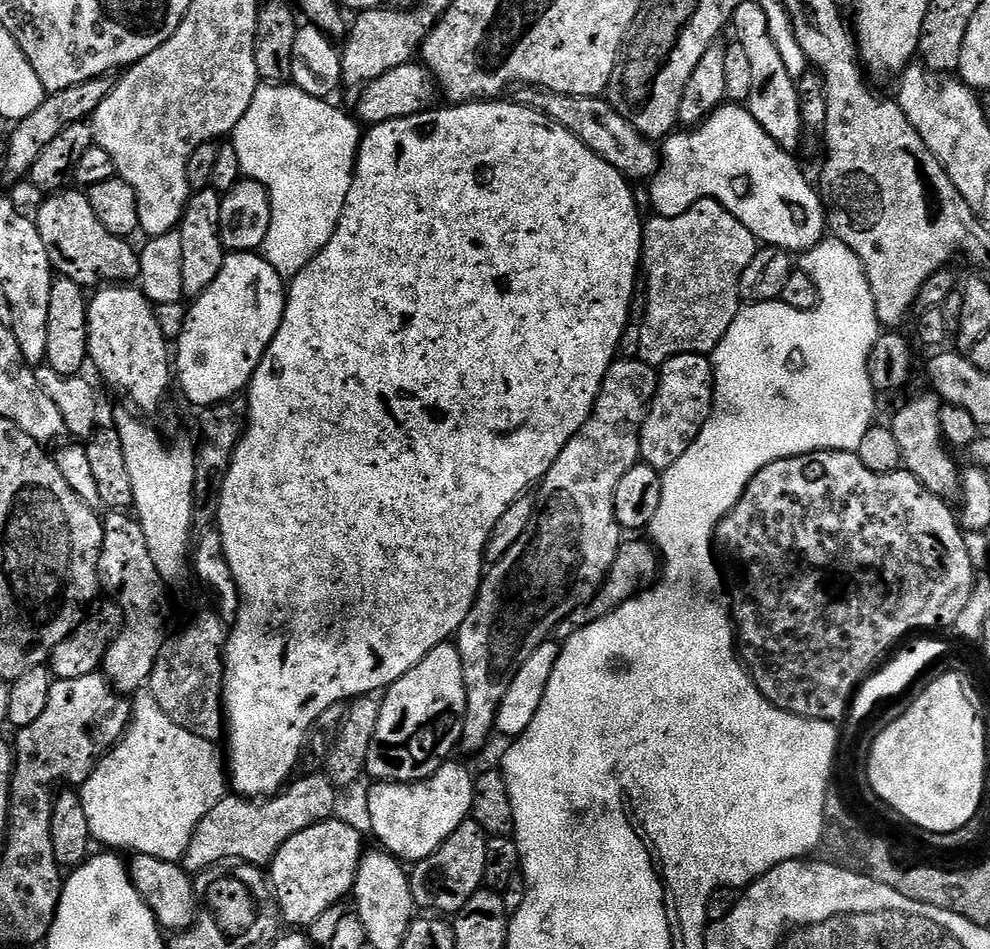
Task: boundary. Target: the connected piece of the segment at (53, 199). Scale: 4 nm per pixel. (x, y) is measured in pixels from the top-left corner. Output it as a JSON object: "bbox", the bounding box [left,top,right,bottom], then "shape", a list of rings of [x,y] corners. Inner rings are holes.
{"bbox":[34,190,140,290],"shape":[[[61,190],[49,195],[48,200],[34,212],[36,229],[42,234],[46,254],[53,269],[59,275],[78,282],[85,290],[96,290],[113,284],[127,285],[140,274],[140,254],[123,236],[110,234],[102,222],[98,222],[87,195],[83,191]]]}

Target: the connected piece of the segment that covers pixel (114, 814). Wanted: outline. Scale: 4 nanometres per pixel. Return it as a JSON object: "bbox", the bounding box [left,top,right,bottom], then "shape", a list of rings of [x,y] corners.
{"bbox":[79,690,226,862],"shape":[[[141,690],[131,697],[131,701],[132,720],[124,732],[124,737],[102,757],[98,767],[90,774],[90,778],[86,778],[86,782],[79,785],[82,810],[86,810],[86,822],[90,822],[90,834],[97,845],[104,844],[100,846],[107,846],[109,849],[119,850],[121,853],[150,854],[150,858],[162,858],[166,862],[180,862],[183,861],[186,854],[186,846],[190,846],[190,838],[194,834],[198,822],[202,822],[202,818],[206,818],[206,814],[210,810],[214,810],[214,806],[218,806],[220,799],[226,795],[226,760],[221,749],[219,752],[213,741],[198,738],[198,734],[190,734],[190,730],[182,730],[182,726],[178,726],[178,722],[174,722],[170,718],[170,714],[166,714],[166,710],[162,710],[162,706],[158,706],[158,702],[154,702],[152,692]]]}

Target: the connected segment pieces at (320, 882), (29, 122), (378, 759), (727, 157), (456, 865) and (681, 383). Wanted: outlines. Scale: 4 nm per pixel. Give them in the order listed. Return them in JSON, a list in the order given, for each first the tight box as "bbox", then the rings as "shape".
[{"bbox":[270,818,366,926],"shape":[[[333,818],[302,830],[302,834],[294,834],[294,838],[278,850],[270,865],[270,883],[285,925],[311,926],[314,918],[326,914],[330,906],[341,903],[344,895],[351,893],[360,857],[366,848],[364,840],[353,826]]]},{"bbox":[2,76,113,180],"shape":[[[99,76],[78,86],[70,86],[70,90],[45,95],[42,106],[38,106],[34,114],[15,121],[7,137],[8,154],[2,160],[5,174],[12,180],[20,180],[23,176],[25,179],[31,173],[34,162],[38,162],[38,154],[42,154],[42,150],[50,146],[50,142],[54,142],[54,138],[58,138],[58,134],[62,134],[66,126],[91,121],[98,106],[102,106],[104,99],[112,93],[113,87],[113,81],[108,76]]]},{"bbox":[365,642,466,784],"shape":[[[445,642],[434,646],[434,650],[418,662],[418,666],[406,670],[406,674],[402,674],[402,678],[398,678],[398,682],[391,684],[383,693],[374,738],[366,754],[365,773],[369,777],[372,775],[373,781],[390,783],[410,784],[430,778],[461,743],[465,718],[466,678],[462,674],[462,654],[455,643]]]},{"bbox":[650,102,826,254],"shape":[[[736,102],[725,103],[703,124],[680,131],[663,141],[660,168],[650,181],[651,211],[655,215],[678,218],[678,214],[686,214],[686,210],[690,210],[690,206],[699,200],[716,200],[726,206],[726,210],[730,210],[730,214],[734,214],[734,218],[738,218],[738,222],[742,222],[742,226],[746,226],[746,230],[750,230],[761,245],[797,254],[807,253],[825,239],[826,209],[817,185],[804,177],[803,170],[792,157],[795,155],[789,149],[778,146],[778,142],[774,142],[774,138],[770,138],[749,114],[747,107]]]},{"bbox":[408,818,488,914],"shape":[[[467,818],[429,857],[413,863],[408,877],[413,905],[432,914],[460,912],[484,883],[488,837],[476,820]]]},{"bbox":[640,354,716,473],"shape":[[[678,354],[659,365],[656,393],[642,426],[640,459],[657,472],[664,473],[698,438],[712,413],[716,379],[712,361],[704,354]]]}]

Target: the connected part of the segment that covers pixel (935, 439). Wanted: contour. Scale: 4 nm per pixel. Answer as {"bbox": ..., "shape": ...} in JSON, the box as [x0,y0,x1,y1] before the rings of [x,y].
{"bbox":[890,394,962,498],"shape":[[[935,394],[928,396],[916,396],[909,404],[904,404],[896,412],[896,417],[890,421],[890,427],[901,450],[901,465],[926,490],[930,490],[935,496],[952,498],[962,488],[962,468],[956,465],[956,460],[951,456],[949,445],[944,438],[942,422],[940,421],[940,409],[942,401]]]}

